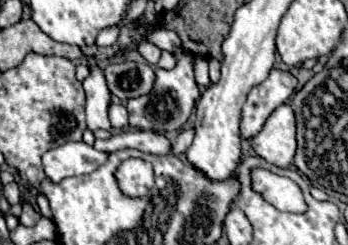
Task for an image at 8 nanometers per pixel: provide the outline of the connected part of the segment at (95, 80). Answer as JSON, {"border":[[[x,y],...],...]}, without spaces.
{"border":[[[91,67],[91,75],[85,79],[85,93],[87,93],[87,127],[95,129],[111,129],[109,121],[109,105],[111,105],[111,91],[103,77],[103,71]]]}

